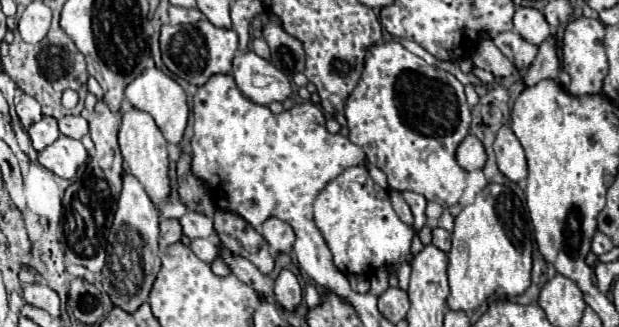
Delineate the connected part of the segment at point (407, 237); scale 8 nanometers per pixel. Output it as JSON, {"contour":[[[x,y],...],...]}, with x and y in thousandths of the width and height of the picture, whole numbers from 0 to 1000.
{"contour":[[[590,508],[561,514],[541,550],[535,550],[515,587],[506,648],[515,709],[522,716],[532,765],[538,765],[541,813],[561,844],[596,844],[616,813],[625,813],[628,832],[638,838],[648,807],[667,795],[667,697],[648,679],[635,642],[628,587],[603,557]]]}

